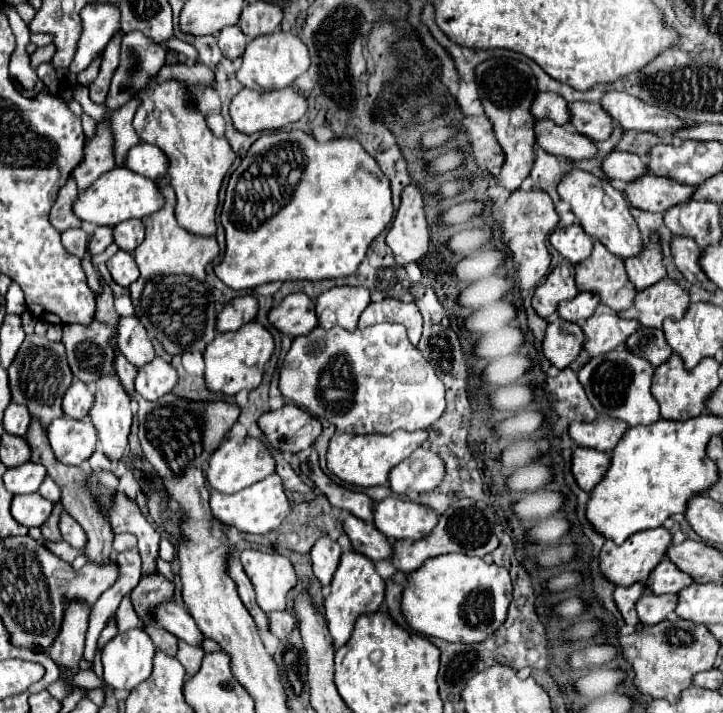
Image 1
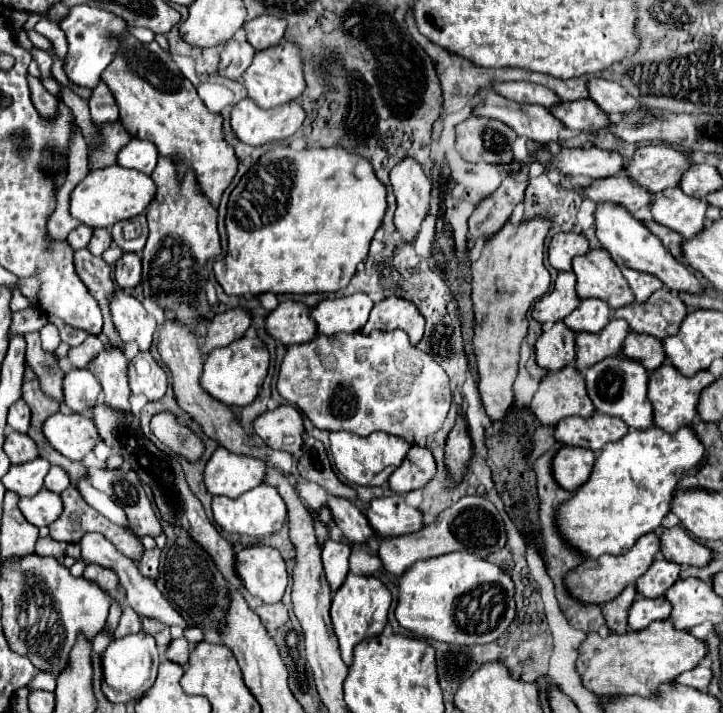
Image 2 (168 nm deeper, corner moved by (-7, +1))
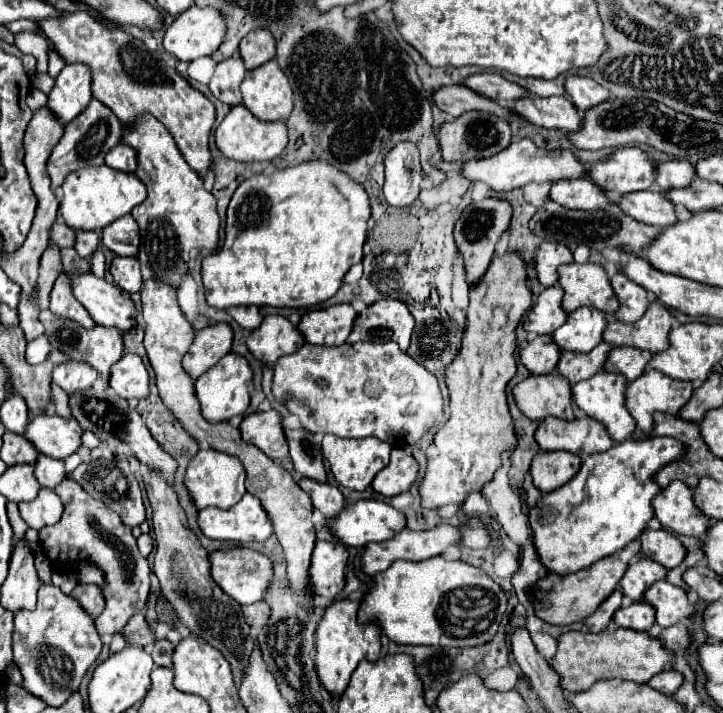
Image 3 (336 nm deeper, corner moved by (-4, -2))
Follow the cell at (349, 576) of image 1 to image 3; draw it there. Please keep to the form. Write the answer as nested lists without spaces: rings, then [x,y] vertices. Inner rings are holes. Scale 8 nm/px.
[[[349,599],[331,603],[325,609],[325,615],[319,621],[315,631],[315,671],[321,683],[325,685],[325,689],[333,697],[341,697],[359,661],[379,659],[381,627],[377,623],[359,623],[357,621],[359,607],[361,607],[361,601],[349,601]]]

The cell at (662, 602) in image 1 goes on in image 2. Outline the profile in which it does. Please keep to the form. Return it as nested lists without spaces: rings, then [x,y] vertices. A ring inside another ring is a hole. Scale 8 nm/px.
[[[660,596],[654,600],[648,598],[636,598],[634,604],[630,606],[630,616],[628,616],[628,626],[632,630],[642,630],[654,620],[666,620],[672,612],[672,604]]]

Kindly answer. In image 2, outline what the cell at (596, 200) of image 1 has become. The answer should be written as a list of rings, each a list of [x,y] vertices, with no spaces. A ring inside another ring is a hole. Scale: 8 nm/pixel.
[[[598,204],[596,206],[596,234],[604,250],[610,252],[612,260],[622,268],[640,270],[646,274],[656,276],[668,290],[672,292],[688,292],[688,294],[702,294],[706,286],[700,284],[700,280],[684,266],[680,264],[664,246],[662,242],[644,228],[636,218],[632,218],[622,206],[618,204]]]

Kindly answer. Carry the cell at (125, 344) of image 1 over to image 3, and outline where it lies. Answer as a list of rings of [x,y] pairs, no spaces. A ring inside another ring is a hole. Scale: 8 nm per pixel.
[[[93,273],[69,277],[73,281],[75,297],[89,311],[97,325],[115,327],[123,333],[133,331],[139,325],[137,307],[133,305],[131,297],[125,297],[117,285],[111,285]]]

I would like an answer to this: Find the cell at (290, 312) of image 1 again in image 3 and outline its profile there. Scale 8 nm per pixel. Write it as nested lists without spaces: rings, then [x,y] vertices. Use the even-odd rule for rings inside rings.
[[[267,315],[259,329],[255,329],[249,339],[247,347],[251,353],[263,363],[275,363],[279,357],[295,353],[303,347],[305,337],[301,335],[299,327],[291,323],[283,315]]]

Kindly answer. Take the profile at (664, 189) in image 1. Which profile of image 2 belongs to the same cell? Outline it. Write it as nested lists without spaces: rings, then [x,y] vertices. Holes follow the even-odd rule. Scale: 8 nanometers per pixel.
[[[616,174],[600,180],[592,180],[590,186],[584,186],[584,196],[594,204],[612,202],[624,206],[630,214],[636,214],[640,208],[648,208],[652,196],[644,192],[640,186],[634,186],[626,174]]]

